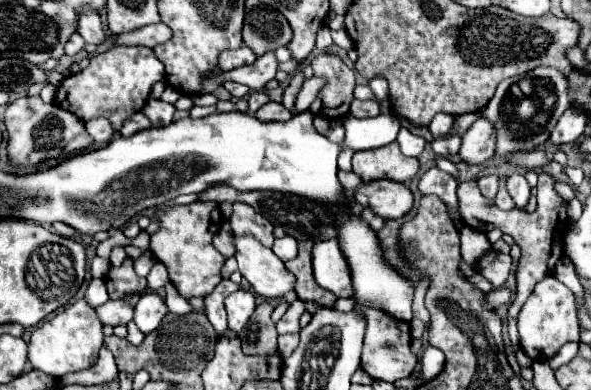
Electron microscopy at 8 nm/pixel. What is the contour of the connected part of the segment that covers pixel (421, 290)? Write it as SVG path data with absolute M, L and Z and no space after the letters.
M428 277L424 280L419 281L418 287L415 291L412 305L413 316L422 320L426 324L426 326L429 326L431 322L429 311L427 311L424 303L424 298L428 286L429 286Z

